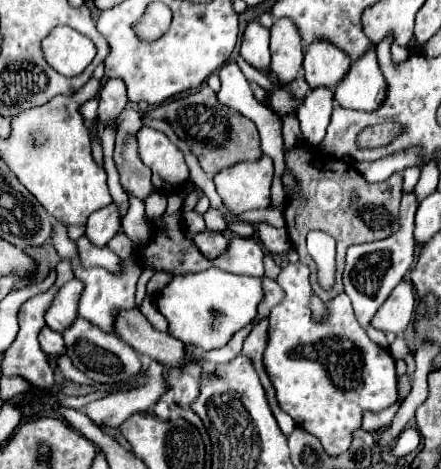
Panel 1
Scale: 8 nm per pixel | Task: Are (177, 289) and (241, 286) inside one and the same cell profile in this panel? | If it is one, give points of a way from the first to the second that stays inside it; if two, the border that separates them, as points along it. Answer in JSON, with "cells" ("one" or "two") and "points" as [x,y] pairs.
{"cells":"one","points":[[209,295]]}

